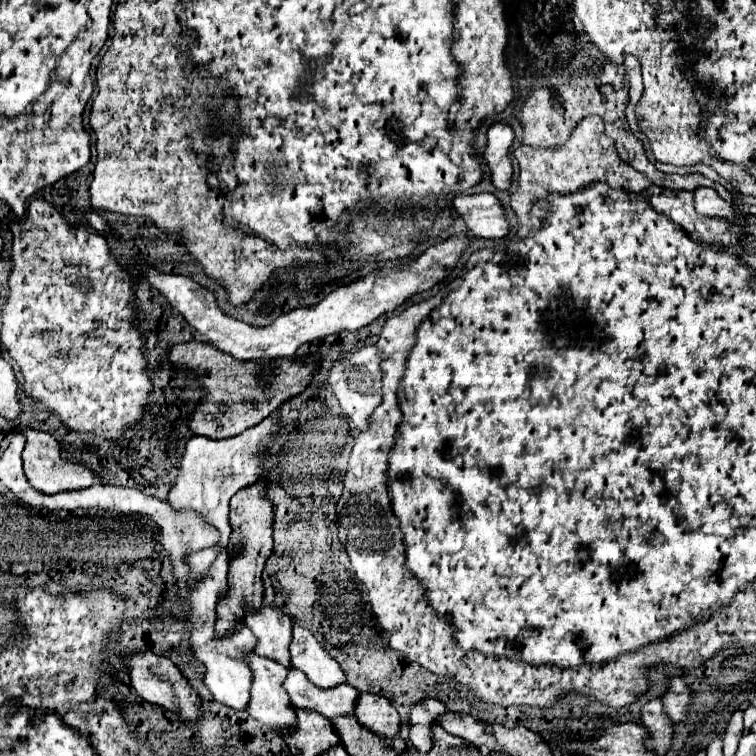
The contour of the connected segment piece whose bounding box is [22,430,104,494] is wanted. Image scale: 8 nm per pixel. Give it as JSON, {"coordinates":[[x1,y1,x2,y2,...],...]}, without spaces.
{"coordinates":[[24,430,24,436,26,436,26,448,22,452,24,474,36,490,40,490,44,494,58,494,58,492,66,492,66,490,82,490,92,484,104,484,102,476,96,474,94,470,86,468,84,462,74,462,74,460,62,458,58,440,54,436,50,436,48,432]]}

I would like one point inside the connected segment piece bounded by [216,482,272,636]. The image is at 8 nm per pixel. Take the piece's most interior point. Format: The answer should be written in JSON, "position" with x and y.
{"position":[250,513]}

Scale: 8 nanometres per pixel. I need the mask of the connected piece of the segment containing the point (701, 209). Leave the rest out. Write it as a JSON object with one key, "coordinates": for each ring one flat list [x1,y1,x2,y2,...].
{"coordinates":[[698,188,694,192,694,208,698,214,702,216,722,216,730,222,734,222,734,218,738,218,736,210,732,208,730,202,726,202,716,190,712,188]]}

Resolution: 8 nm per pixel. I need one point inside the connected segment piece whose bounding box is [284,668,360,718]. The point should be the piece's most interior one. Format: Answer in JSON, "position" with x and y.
{"position":[333,702]}

